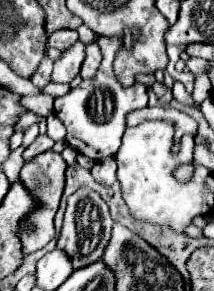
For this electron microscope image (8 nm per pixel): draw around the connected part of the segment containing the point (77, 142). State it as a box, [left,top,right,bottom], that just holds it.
[54,37,148,161]

